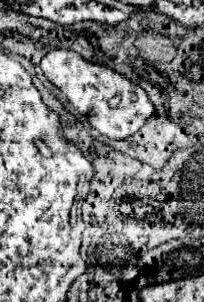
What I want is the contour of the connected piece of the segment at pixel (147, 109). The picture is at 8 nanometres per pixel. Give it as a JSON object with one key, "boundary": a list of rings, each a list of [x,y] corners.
{"boundary":[[[49,52],[41,60],[41,70],[45,78],[67,96],[75,110],[87,116],[89,124],[111,140],[125,140],[133,136],[153,114],[153,104],[147,100],[145,92],[137,88],[137,84],[125,80],[125,76],[117,76],[117,72],[113,72],[111,68],[81,60],[81,56],[77,56],[75,52]]]}

